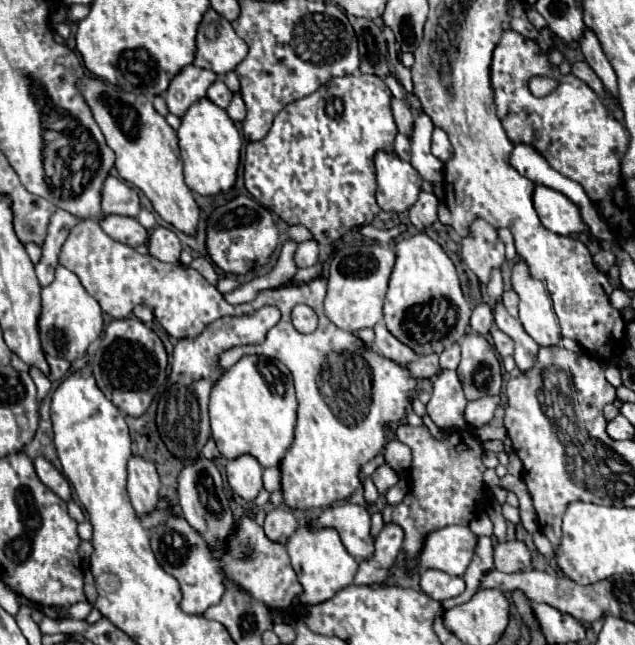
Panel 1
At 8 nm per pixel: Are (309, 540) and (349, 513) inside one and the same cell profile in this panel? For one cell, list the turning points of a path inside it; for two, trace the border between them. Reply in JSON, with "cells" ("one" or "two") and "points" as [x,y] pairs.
{"cells":"two","points":[[305,523],[311,529],[333,528],[338,532],[338,536],[340,536],[340,540],[346,547],[346,550],[359,561]]}

